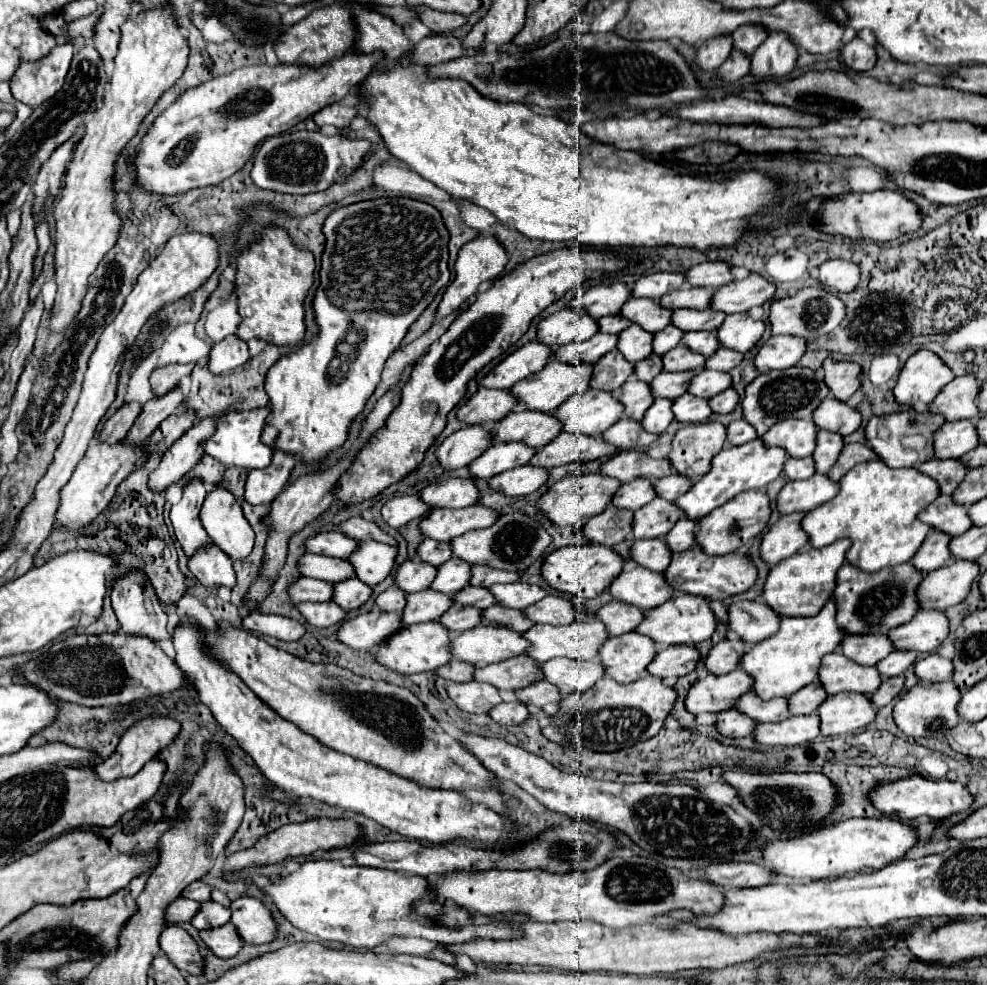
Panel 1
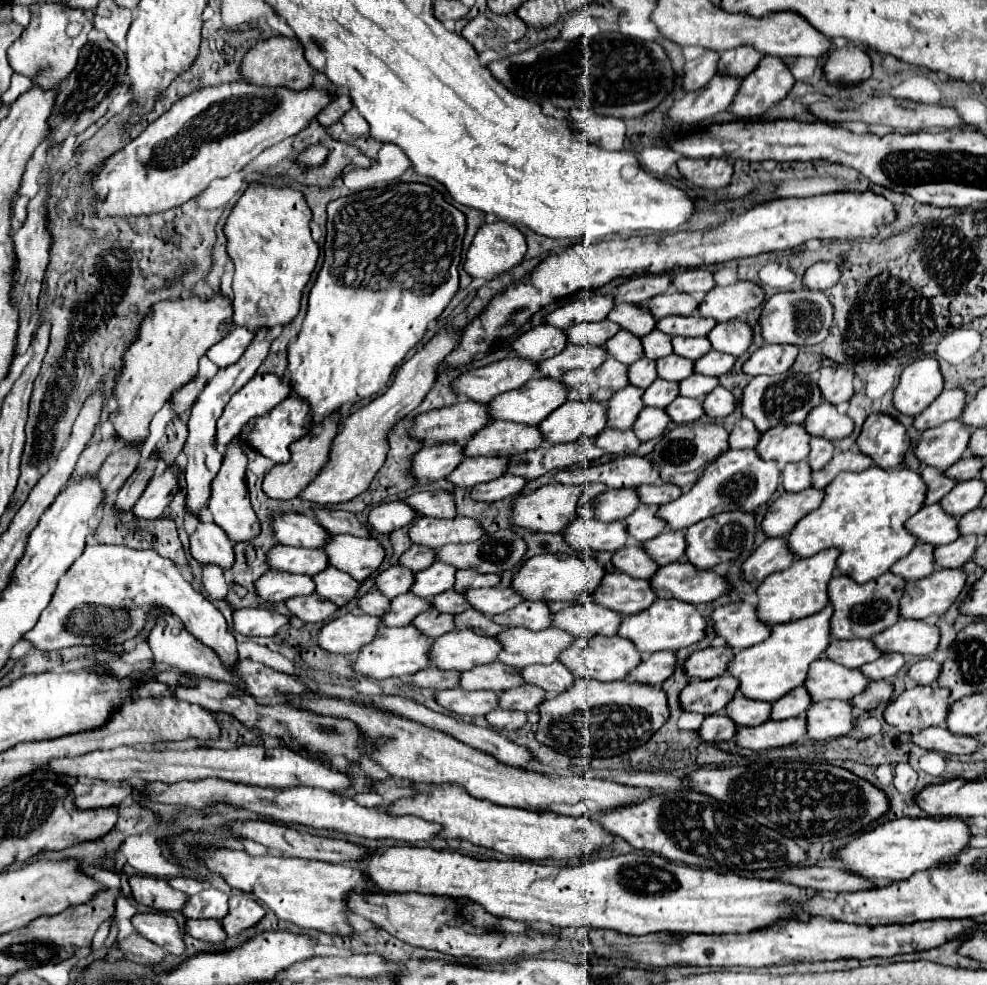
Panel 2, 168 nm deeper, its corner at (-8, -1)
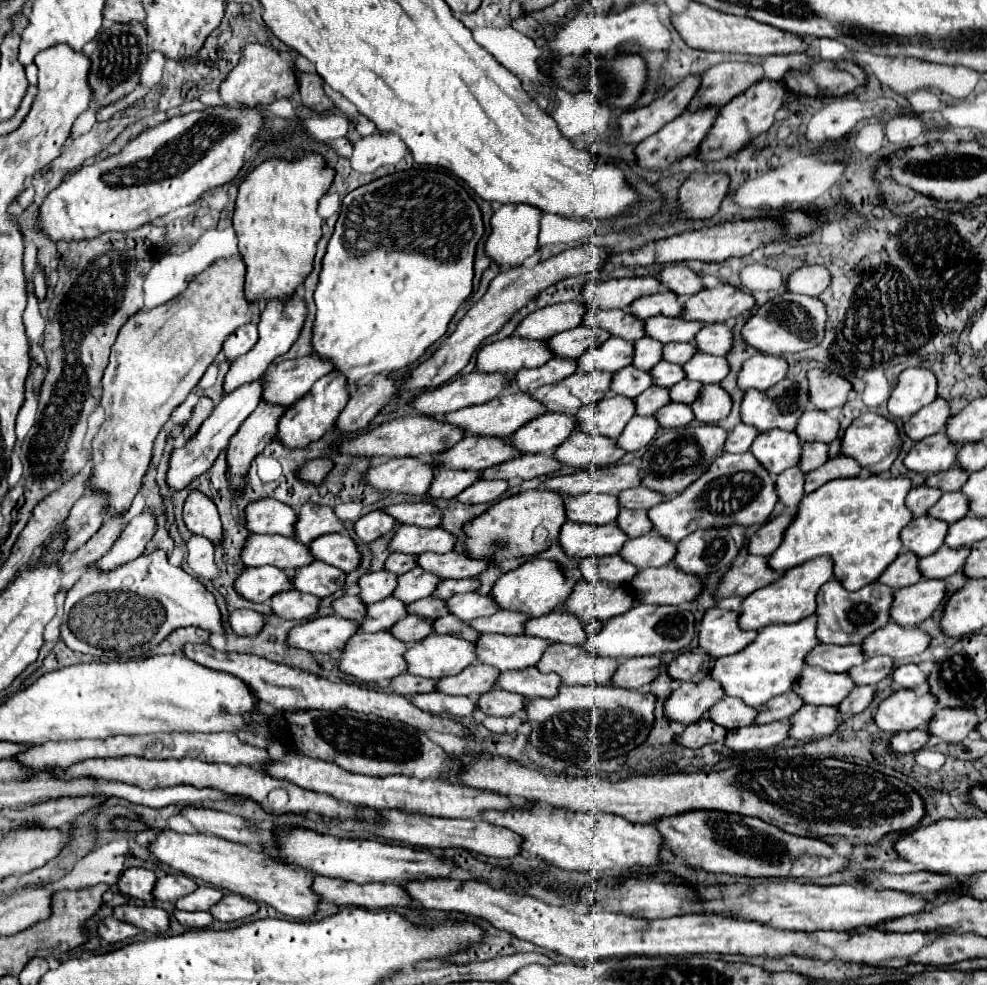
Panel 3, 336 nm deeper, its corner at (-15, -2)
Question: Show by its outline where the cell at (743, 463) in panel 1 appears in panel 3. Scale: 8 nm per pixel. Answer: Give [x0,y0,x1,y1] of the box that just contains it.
[648,452,778,542]

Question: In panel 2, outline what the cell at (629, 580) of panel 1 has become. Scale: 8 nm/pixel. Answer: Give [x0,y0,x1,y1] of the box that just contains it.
[587,571,655,615]

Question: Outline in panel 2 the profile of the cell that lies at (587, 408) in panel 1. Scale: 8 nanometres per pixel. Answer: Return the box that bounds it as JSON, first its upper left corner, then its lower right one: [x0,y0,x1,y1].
[539,401,605,443]

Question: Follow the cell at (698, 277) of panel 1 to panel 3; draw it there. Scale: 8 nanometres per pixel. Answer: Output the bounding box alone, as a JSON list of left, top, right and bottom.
[660,264,704,296]

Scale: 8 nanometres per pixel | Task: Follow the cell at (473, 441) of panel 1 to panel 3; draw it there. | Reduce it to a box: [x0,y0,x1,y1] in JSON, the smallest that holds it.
[366,458,436,494]

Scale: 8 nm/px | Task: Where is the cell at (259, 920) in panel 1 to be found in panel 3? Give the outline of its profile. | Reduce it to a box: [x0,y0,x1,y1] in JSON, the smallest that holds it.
[210,894,258,922]

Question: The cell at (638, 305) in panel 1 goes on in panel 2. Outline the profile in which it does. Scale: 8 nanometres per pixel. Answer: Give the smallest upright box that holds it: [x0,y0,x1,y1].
[607,305,655,337]

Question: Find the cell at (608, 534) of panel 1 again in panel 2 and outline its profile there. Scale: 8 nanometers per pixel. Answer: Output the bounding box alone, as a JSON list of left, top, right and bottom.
[563,517,627,553]

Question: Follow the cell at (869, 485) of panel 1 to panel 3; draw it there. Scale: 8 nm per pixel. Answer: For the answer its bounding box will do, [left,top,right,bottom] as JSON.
[768,476,912,590]

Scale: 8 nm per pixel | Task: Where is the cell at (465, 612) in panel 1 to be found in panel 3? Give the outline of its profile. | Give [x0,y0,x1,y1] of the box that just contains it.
[392,614,432,644]

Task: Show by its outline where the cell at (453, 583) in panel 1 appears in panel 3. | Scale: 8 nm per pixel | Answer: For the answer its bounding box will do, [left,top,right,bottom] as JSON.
[394,568,442,604]

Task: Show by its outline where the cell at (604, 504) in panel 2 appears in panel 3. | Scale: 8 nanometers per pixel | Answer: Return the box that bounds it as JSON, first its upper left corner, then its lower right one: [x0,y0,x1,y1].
[566,494,620,524]

